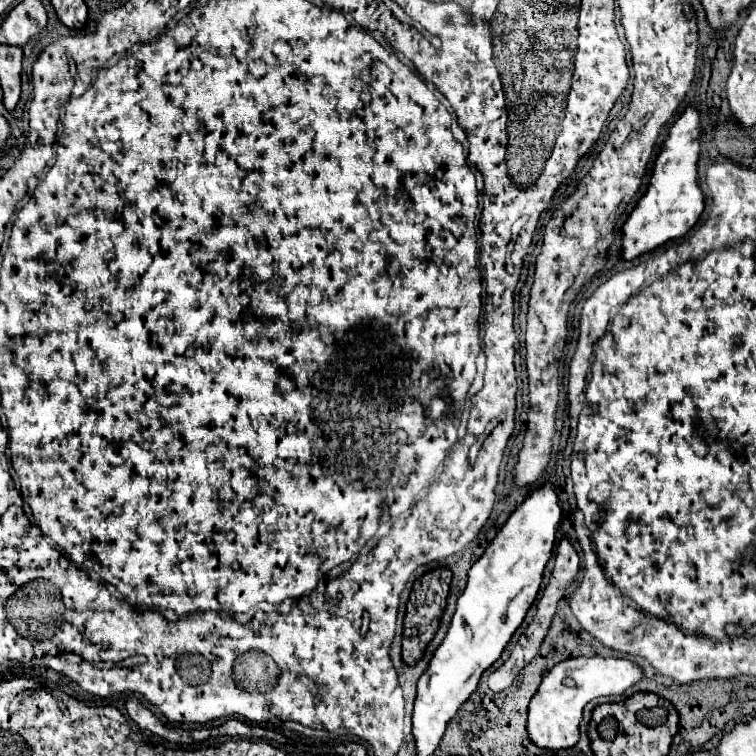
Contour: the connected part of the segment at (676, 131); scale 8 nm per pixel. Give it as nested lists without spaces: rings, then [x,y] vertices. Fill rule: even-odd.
[[[690,106],[670,128],[670,134],[656,158],[656,168],[650,178],[648,190],[624,224],[624,244],[622,244],[624,260],[632,260],[672,238],[684,236],[698,222],[704,210],[704,192],[698,186],[700,138],[702,138],[700,112],[698,108]]]

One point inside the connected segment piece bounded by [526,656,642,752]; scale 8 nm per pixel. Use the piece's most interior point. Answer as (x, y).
(555, 712)

